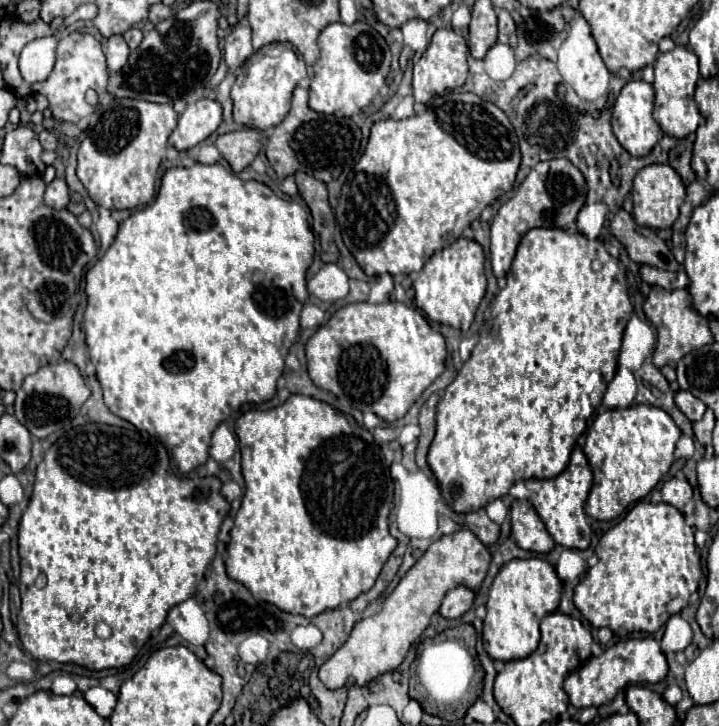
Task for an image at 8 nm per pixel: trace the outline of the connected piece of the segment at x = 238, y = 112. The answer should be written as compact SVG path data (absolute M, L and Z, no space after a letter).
M273 44L271 54L253 54L245 60L245 64L237 72L237 80L231 88L233 98L233 120L239 126L267 130L277 126L291 108L291 94L295 86L301 80L301 58L295 54L295 50Z

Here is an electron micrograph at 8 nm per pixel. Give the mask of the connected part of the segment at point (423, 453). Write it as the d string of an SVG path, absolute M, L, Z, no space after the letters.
M431 394L419 412L421 436L419 436L419 446L417 446L417 466L439 486L439 482L435 480L435 476L427 464L427 452L429 452L429 446L433 442L433 436L435 436L435 406L437 406L437 402L439 402L439 396Z

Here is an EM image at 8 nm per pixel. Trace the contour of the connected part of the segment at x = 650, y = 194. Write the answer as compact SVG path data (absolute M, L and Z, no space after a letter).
M649 164L641 168L633 184L633 218L645 228L671 228L679 216L679 208L685 200L685 184L681 176L669 164Z

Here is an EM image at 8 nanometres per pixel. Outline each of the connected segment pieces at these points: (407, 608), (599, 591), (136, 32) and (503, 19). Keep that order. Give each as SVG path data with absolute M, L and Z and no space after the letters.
M467 528L433 542L421 560L405 574L405 578L401 578L393 594L385 598L383 610L355 624L347 642L319 668L319 680L331 690L351 684L367 686L377 676L395 670L407 656L411 644L429 626L429 618L439 610L445 592L459 584L473 590L481 586L489 562L491 554L487 546L481 544L479 538Z
M637 502L627 516L599 540L597 556L599 564L587 570L583 580L577 584L573 602L595 628L607 626L619 636L629 632L657 632L669 616L681 612L689 604L689 596L699 588L703 576L693 528L685 524L683 514L675 506L665 502Z
M129 28L129 30L123 34L123 38L125 38L125 42L129 44L129 48L133 50L133 48L137 48L137 46L141 44L141 40L143 40L143 32L141 32L139 28Z
M499 10L497 16L499 16L499 42L515 46L517 44L517 36L515 36L515 22L513 22L513 18L509 16L507 10Z

